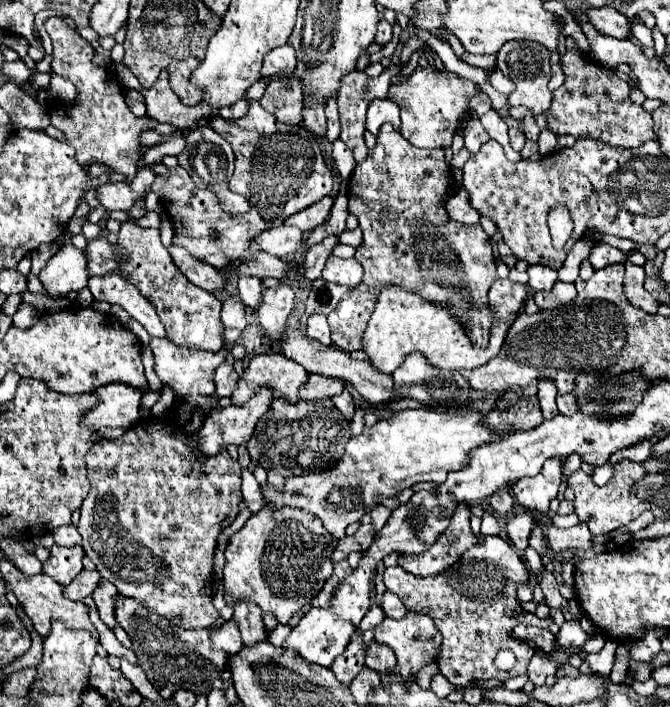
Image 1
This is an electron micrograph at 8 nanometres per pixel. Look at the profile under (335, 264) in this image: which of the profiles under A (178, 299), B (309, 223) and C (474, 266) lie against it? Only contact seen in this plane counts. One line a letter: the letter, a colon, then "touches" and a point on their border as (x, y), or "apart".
A: apart
B: apart
C: touches (363, 272)

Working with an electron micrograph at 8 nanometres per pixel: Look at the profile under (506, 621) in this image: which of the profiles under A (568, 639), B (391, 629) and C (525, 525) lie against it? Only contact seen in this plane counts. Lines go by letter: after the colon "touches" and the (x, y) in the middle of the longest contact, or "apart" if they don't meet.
A: apart
B: touches (435, 626)
C: touches (510, 543)

